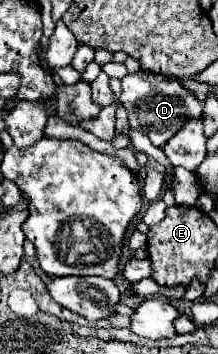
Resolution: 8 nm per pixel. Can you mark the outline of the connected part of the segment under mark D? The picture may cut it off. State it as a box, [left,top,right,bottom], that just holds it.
[120,70,202,146]

